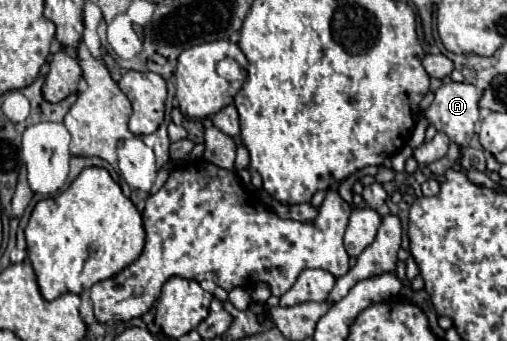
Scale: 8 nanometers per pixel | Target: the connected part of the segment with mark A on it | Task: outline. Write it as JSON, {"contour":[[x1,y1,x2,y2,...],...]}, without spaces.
{"contour":[[446,83,436,91,434,103,424,111,424,117,438,131,444,131,452,143,464,151,474,135,474,125,480,117,480,87,468,83]]}

